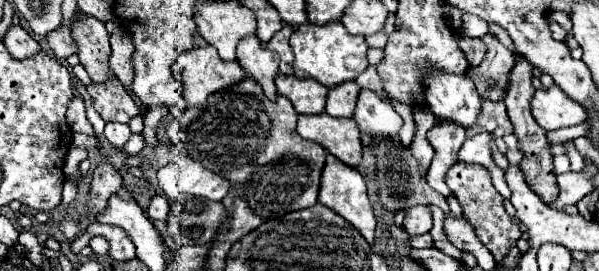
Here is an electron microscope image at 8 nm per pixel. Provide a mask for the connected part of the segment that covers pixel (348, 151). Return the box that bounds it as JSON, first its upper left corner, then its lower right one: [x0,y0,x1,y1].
[297,112,363,166]

